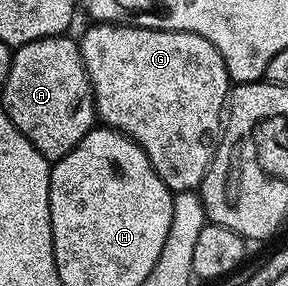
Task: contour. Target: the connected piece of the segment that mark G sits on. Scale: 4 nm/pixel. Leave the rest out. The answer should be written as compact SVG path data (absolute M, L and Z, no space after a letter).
M95 22L90 26L92 28L79 40L79 49L85 62L85 70L89 74L91 85L95 91L95 111L98 119L106 127L115 128L118 132L123 132L138 142L150 158L153 170L163 179L165 186L171 189L172 193L190 192L198 189L210 172L211 163L215 161L215 153L221 143L221 133L225 128L225 109L229 103L229 81L221 54L212 44L205 42L205 38L188 32L166 32L152 28L132 28L129 24L104 24L102 22Z

